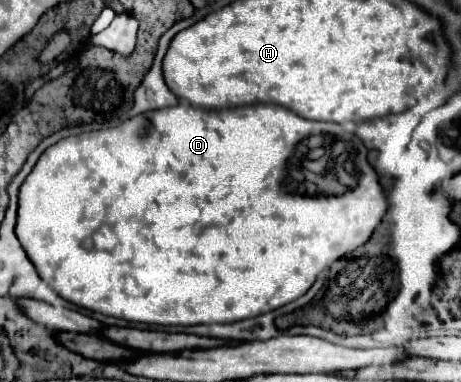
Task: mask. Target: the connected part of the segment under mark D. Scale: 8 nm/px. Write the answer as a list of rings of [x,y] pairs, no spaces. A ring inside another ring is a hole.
[[[181,101],[181,103],[179,103],[179,105],[173,105],[173,107],[163,107],[163,109],[157,109],[157,111],[147,111],[147,113],[141,113],[141,115],[137,115],[137,117],[131,117],[131,119],[129,119],[129,121],[125,121],[125,123],[121,123],[121,125],[117,125],[117,127],[111,127],[111,129],[101,129],[101,131],[89,131],[89,133],[81,133],[81,135],[75,135],[75,137],[67,137],[67,139],[61,139],[61,141],[59,141],[59,143],[55,143],[55,145],[53,145],[53,147],[49,147],[49,149],[47,149],[47,151],[45,151],[45,153],[43,153],[43,155],[41,155],[41,159],[39,159],[39,161],[37,161],[37,165],[35,165],[35,167],[33,167],[33,171],[31,171],[31,173],[29,173],[29,177],[27,177],[27,179],[25,179],[25,183],[23,183],[23,185],[21,185],[21,191],[19,191],[19,211],[17,211],[17,237],[19,237],[19,239],[21,239],[21,245],[23,245],[23,247],[25,247],[25,253],[27,253],[27,255],[29,255],[29,259],[31,259],[31,263],[33,263],[33,265],[35,265],[35,267],[37,267],[37,271],[39,271],[39,275],[41,275],[41,277],[43,277],[43,279],[45,279],[45,281],[47,281],[47,283],[49,283],[49,285],[51,285],[51,287],[53,287],[53,291],[57,291],[57,295],[61,295],[61,297],[63,297],[63,299],[65,299],[65,301],[71,301],[71,303],[75,303],[75,305],[79,305],[79,307],[85,307],[85,309],[89,309],[89,311],[97,311],[97,313],[103,313],[103,315],[111,315],[111,317],[119,317],[119,319],[127,319],[127,321],[137,321],[137,323],[149,323],[149,325],[199,325],[199,323],[233,323],[233,321],[241,321],[241,319],[249,319],[249,317],[257,317],[257,315],[263,315],[263,313],[269,313],[269,311],[273,311],[273,309],[279,309],[279,307],[283,307],[283,305],[287,305],[287,303],[291,303],[291,301],[295,301],[295,299],[299,299],[299,297],[301,297],[301,295],[305,295],[305,293],[307,293],[307,291],[309,291],[309,287],[311,287],[311,285],[313,285],[313,281],[315,281],[315,277],[317,277],[317,275],[319,275],[319,273],[321,273],[321,271],[323,271],[323,269],[325,269],[325,267],[329,267],[329,265],[331,265],[331,263],[333,263],[333,261],[337,261],[337,259],[341,259],[341,257],[345,257],[345,255],[349,255],[349,253],[351,253],[351,251],[355,251],[355,249],[357,249],[357,247],[361,247],[361,245],[363,245],[363,243],[367,243],[367,241],[369,241],[369,237],[371,237],[371,233],[373,233],[373,231],[375,231],[375,227],[377,227],[377,225],[379,225],[379,223],[381,223],[381,219],[383,219],[383,215],[385,215],[385,213],[387,213],[387,207],[389,207],[389,205],[387,205],[387,199],[385,199],[385,195],[383,195],[383,189],[381,189],[381,185],[379,185],[379,177],[377,177],[377,171],[375,171],[375,169],[373,169],[373,167],[371,167],[371,163],[369,163],[369,161],[367,161],[367,149],[365,149],[365,145],[363,145],[363,143],[361,143],[361,139],[359,139],[359,137],[357,137],[357,135],[355,135],[355,133],[349,133],[349,131],[345,131],[345,129],[341,129],[341,125],[337,125],[337,123],[321,123],[321,121],[309,121],[309,119],[303,119],[303,117],[299,117],[299,115],[295,115],[295,113],[293,113],[293,111],[289,111],[289,109],[285,109],[285,107],[281,107],[281,105],[245,105],[245,107],[233,107],[233,109],[199,109],[199,107],[193,107],[193,105],[191,105],[191,103],[187,103],[187,101]],[[309,133],[327,133],[327,135],[329,135],[329,137],[331,137],[331,143],[329,143],[329,139],[327,139],[327,145],[329,145],[329,147],[325,147],[325,155],[323,155],[323,157],[321,157],[321,159],[315,159],[315,161],[313,161],[313,159],[311,159],[311,161],[309,161],[309,159],[307,159],[307,157],[303,157],[303,155],[299,155],[299,153],[297,153],[297,147],[299,147],[299,143],[301,143],[301,141],[303,141],[303,139],[307,139],[307,137],[309,137]],[[293,161],[297,161],[297,163],[299,163],[299,165],[305,165],[305,167],[303,167],[303,169],[301,169],[301,167],[299,167],[299,169],[297,169],[297,171],[293,171]]]

